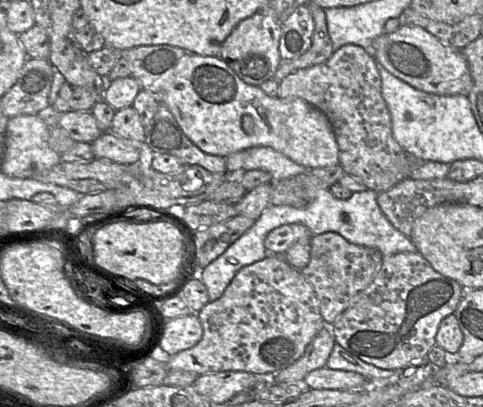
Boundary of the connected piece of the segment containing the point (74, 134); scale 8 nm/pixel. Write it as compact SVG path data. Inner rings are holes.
M67 111L58 114L57 125L66 130L75 142L92 143L103 134L91 111Z

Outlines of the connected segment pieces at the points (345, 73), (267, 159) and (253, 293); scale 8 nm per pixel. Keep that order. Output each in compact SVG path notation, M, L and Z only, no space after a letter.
M347 44L335 50L324 63L298 70L286 76L279 85L279 98L300 98L323 112L329 119L339 148L339 164L345 174L361 181L368 189L376 193L386 191L397 184L392 179L389 164L405 151L394 139L392 122L388 107L382 97L382 81L378 62L363 47Z
M257 146L246 149L244 152L243 170L261 169L267 171L271 174L273 181L296 176L310 169L295 163L270 147Z
M268 254L264 259L242 267L222 296L209 301L197 316L203 327L202 339L195 346L172 355L167 363L168 370L185 370L198 375L222 371L276 374L298 360L317 333L326 326L313 286L300 270L275 254Z

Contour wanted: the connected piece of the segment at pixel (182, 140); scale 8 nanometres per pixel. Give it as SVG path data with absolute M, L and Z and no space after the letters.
M159 102L157 111L149 124L144 127L145 144L154 153L168 154L178 158L182 164L200 165L212 173L226 172L226 157L211 155L199 149L182 131L168 107Z

